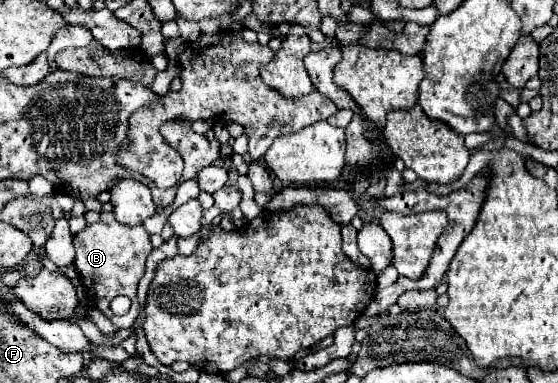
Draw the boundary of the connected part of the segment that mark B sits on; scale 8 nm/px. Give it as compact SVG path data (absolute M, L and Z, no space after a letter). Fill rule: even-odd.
M101 213L101 219L97 223L87 225L87 229L83 229L81 233L75 235L73 239L75 245L75 269L85 285L87 291L87 303L95 309L99 309L105 317L111 319L111 323L117 329L123 327L131 327L135 323L135 319L139 317L139 299L137 299L137 283L145 273L145 261L147 255L151 253L151 241L149 241L149 233L145 231L143 225L121 225L115 221L113 213ZM117 295L125 295L131 299L131 309L129 313L117 317L113 315L109 303L117 297Z

